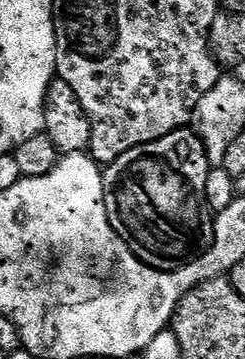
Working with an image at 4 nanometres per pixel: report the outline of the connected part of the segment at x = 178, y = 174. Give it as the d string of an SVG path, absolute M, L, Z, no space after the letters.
M184 128L174 130L169 136L161 136L161 140L153 140L125 152L103 170L103 191L109 224L113 224L117 236L125 240L128 248L146 266L168 272L179 270L211 247L215 220L205 196L205 184L209 181L212 168L198 133L194 129Z

